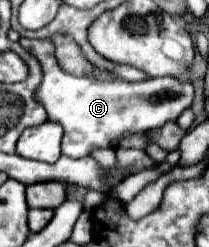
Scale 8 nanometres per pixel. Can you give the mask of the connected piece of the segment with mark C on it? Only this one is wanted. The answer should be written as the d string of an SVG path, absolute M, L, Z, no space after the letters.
M21 37L19 43L27 51L35 53L35 57L43 63L43 83L39 85L35 99L39 99L39 103L47 109L49 121L61 123L65 131L61 153L71 159L89 155L91 147L115 149L127 135L163 127L163 123L175 121L193 101L193 89L165 89L161 77L129 83L123 79L97 81L91 77L67 75L59 67L53 55L53 43L49 39L39 41Z

